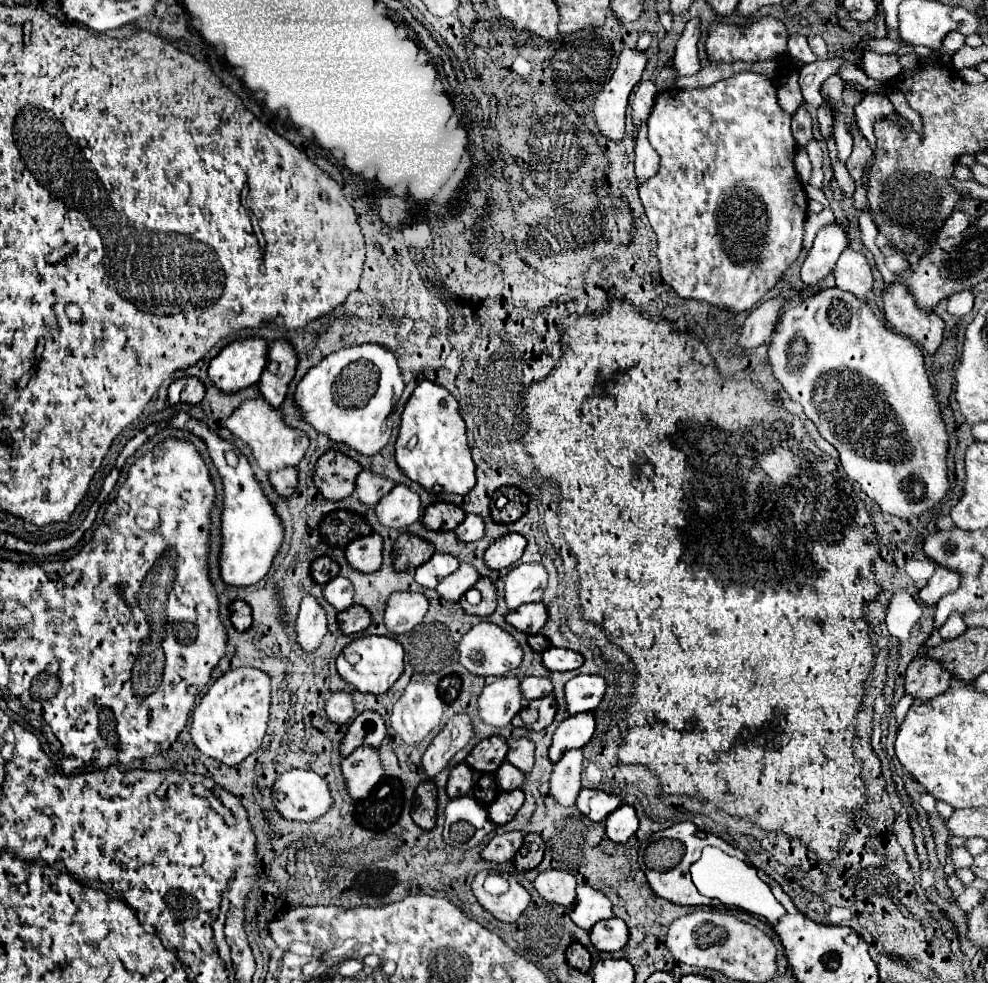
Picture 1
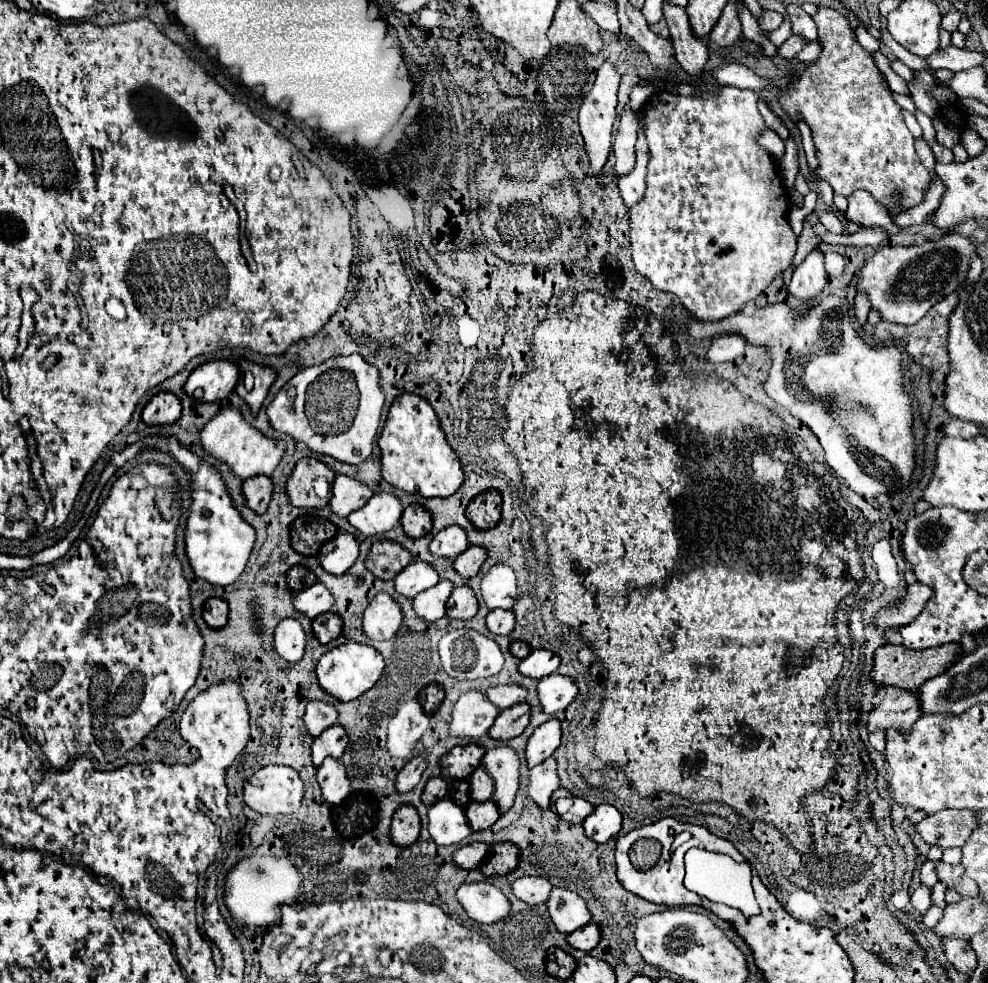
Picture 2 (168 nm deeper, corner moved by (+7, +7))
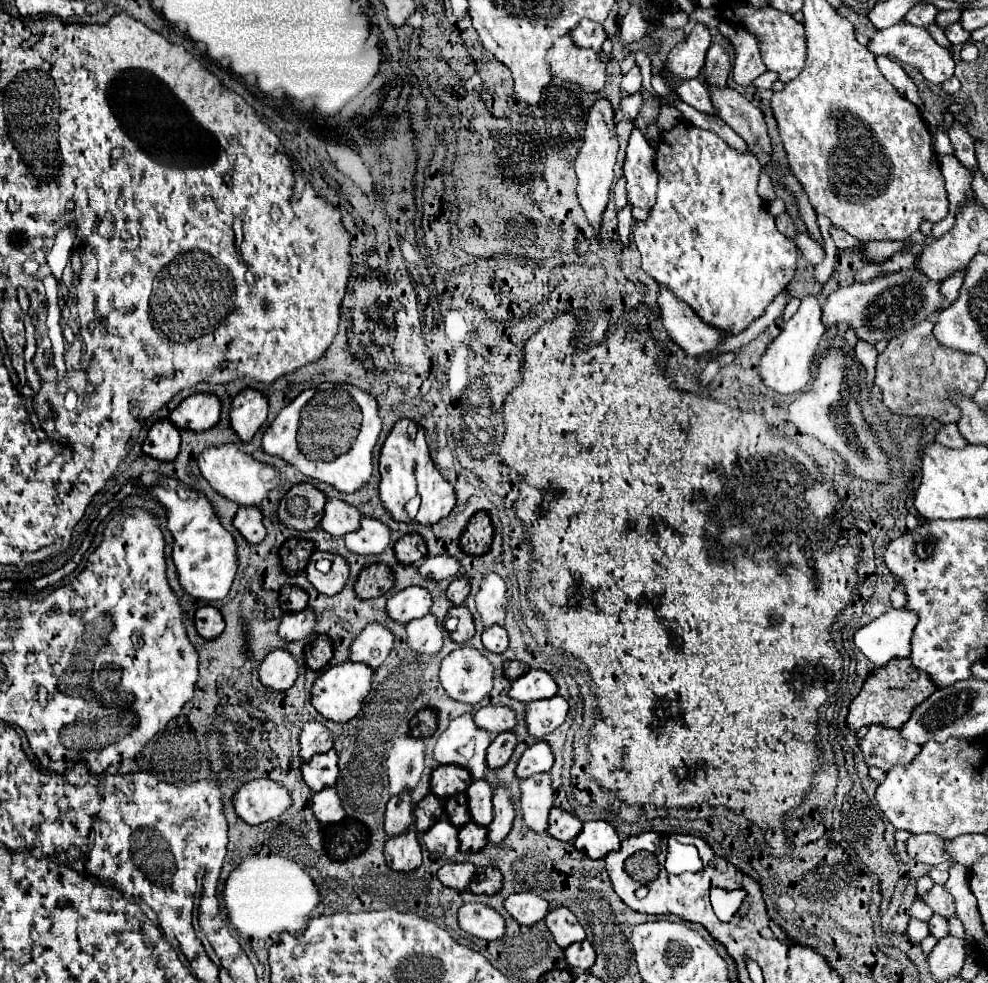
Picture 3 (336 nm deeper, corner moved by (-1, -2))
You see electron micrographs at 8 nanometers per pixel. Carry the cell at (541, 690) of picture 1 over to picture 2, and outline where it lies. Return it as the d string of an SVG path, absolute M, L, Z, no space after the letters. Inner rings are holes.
M499 685L499 687L489 687L485 689L485 697L499 709L509 709L517 703L523 703L527 697L527 691L519 685Z

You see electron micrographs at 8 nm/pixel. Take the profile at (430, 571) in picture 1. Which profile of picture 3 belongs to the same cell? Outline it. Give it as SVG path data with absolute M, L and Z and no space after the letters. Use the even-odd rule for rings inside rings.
M409 586L387 600L387 612L393 620L407 624L415 618L423 618L425 614L429 614L433 604L431 600L433 598L429 596L429 590L421 586Z

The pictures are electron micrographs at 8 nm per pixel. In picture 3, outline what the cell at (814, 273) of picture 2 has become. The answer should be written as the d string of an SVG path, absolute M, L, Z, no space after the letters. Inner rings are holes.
M803 296L797 314L783 324L781 334L769 344L767 352L761 358L759 370L763 382L781 394L793 394L805 390L811 382L809 368L825 330L827 328L821 324L821 302L817 300L817 296Z

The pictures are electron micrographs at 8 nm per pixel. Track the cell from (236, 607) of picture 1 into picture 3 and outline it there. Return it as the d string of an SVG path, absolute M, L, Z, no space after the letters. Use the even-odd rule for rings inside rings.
M203 606L195 612L195 626L203 638L213 640L225 630L225 620L217 608Z

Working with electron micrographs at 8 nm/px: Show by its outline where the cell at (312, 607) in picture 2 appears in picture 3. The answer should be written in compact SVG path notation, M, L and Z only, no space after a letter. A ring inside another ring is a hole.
M305 608L301 612L287 612L281 620L279 634L285 640L303 640L313 634L313 624L317 624L317 618L313 616L313 608Z

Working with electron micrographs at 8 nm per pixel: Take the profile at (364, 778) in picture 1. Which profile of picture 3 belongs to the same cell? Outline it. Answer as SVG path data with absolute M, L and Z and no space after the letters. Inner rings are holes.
M335 786L323 788L321 792L313 794L313 812L315 812L317 820L323 822L323 824L339 822L345 816L341 798L337 796L337 788Z

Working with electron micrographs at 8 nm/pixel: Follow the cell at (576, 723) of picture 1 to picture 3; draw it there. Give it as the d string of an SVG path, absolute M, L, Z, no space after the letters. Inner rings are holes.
M539 740L539 742L535 742L533 746L529 746L525 750L525 754L519 760L519 766L517 766L515 774L517 774L517 778L525 780L525 778L529 778L533 774L549 772L553 762L555 762L555 756L553 756L553 750L551 750L549 742Z

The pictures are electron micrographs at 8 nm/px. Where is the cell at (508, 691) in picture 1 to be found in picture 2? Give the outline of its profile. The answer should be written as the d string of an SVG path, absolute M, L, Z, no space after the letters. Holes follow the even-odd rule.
M481 689L467 691L459 697L451 711L449 735L477 741L479 737L487 735L497 713L497 707L485 703L485 695L481 695Z

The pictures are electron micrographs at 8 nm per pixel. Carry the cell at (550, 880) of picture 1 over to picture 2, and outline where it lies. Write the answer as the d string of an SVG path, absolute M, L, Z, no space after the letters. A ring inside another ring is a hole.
M519 877L511 883L513 895L527 905L541 905L547 901L553 885L541 877Z

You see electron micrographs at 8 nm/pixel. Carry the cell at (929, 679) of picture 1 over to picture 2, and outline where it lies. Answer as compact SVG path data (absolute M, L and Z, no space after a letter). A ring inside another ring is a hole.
M889 687L889 691L885 691L885 697L881 699L881 703L869 713L867 717L867 733L875 733L875 731L911 731L913 723L921 717L919 711L919 693L909 695L907 691L897 691L897 687Z

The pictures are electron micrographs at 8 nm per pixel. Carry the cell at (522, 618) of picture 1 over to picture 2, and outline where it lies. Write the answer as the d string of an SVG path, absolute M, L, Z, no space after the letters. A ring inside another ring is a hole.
M493 609L489 611L487 619L487 629L489 633L495 633L495 635L509 635L515 627L515 617L511 611L501 611L501 609Z

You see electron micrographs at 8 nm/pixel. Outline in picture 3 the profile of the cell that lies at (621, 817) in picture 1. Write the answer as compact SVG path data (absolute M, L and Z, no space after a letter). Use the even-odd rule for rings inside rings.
M595 820L595 822L585 822L583 830L579 832L575 846L589 858L605 858L609 852L617 850L621 844L617 830L605 822L605 820Z

